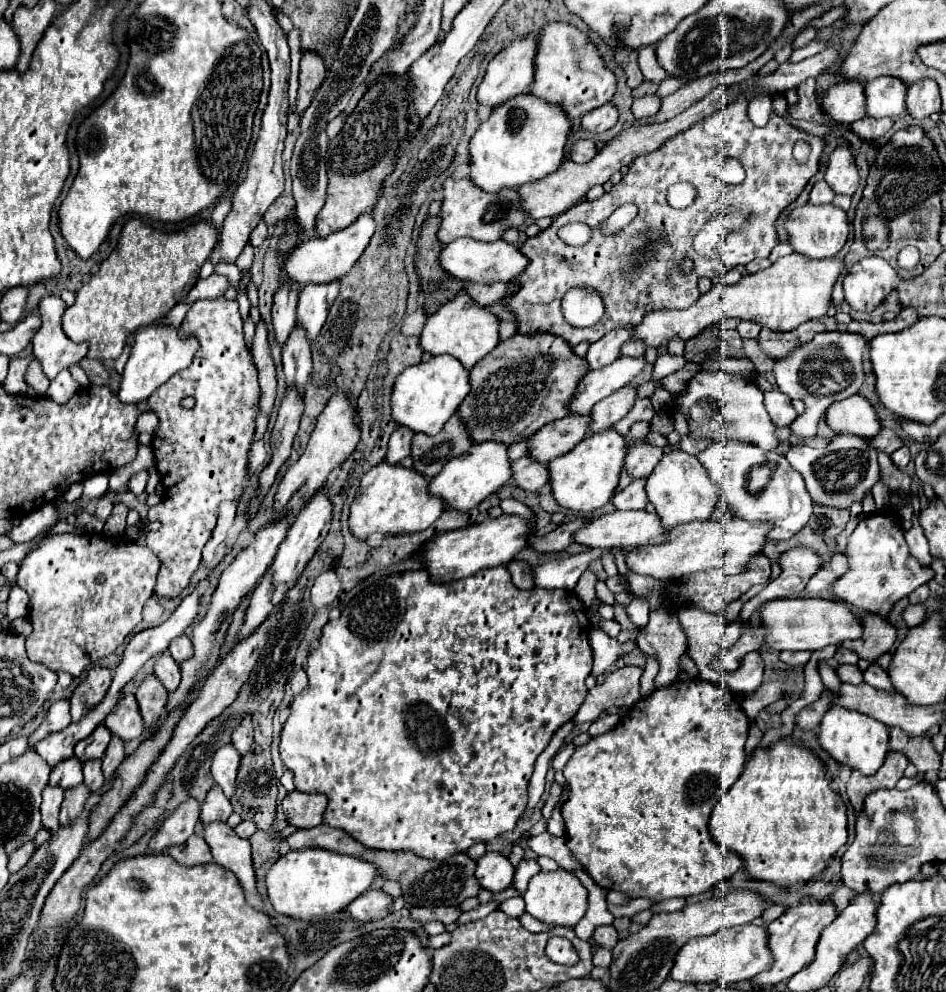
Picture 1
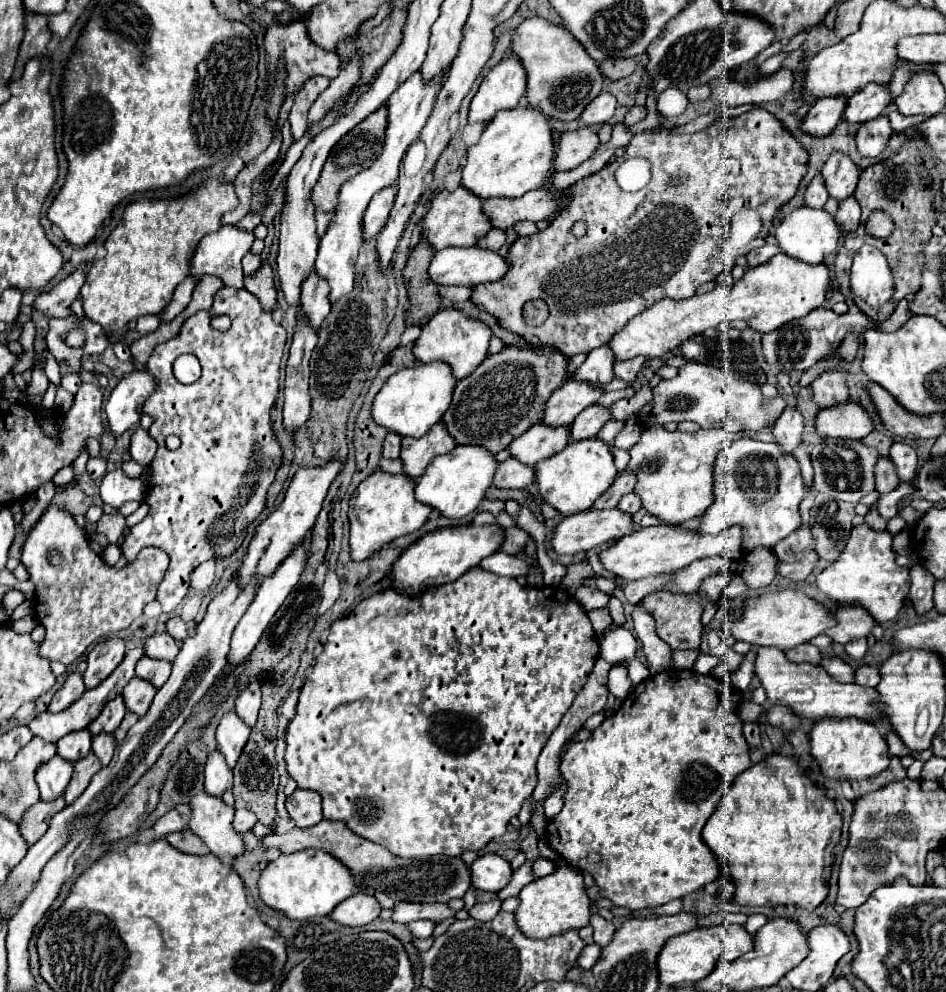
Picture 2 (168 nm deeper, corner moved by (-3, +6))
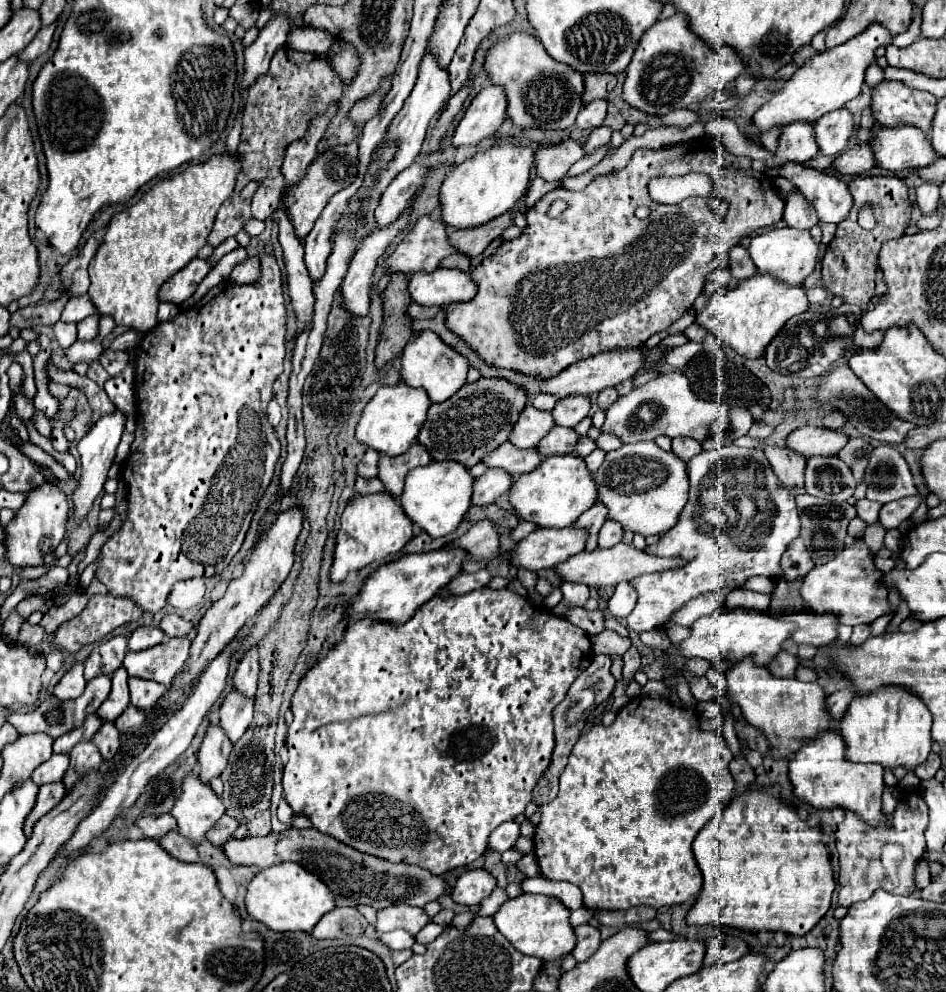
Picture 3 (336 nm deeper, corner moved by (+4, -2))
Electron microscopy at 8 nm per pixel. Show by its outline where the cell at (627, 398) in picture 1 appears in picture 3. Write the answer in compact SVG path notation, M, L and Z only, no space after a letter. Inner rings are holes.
M553 427L535 447L539 451L539 455L543 457L551 457L551 455L567 455L575 449L579 435L573 429L567 427Z

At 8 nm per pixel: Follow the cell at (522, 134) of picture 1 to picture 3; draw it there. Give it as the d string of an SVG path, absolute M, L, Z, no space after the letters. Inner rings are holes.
M499 139L485 151L449 169L441 189L441 221L453 229L473 229L511 211L527 193L529 171L533 167L533 149L519 147L509 139Z

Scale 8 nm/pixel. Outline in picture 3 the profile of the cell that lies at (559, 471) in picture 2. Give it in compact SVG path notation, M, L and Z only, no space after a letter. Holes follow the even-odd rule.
M553 455L541 461L541 465L517 477L509 489L509 503L521 521L531 521L537 527L571 527L581 513L595 505L595 483L585 461L575 455Z

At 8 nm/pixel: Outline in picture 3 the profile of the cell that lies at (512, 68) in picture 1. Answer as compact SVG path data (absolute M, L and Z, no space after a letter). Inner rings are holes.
M487 85L473 97L463 119L457 123L451 145L479 145L483 139L493 137L505 121L505 113L507 101L503 89L497 85Z

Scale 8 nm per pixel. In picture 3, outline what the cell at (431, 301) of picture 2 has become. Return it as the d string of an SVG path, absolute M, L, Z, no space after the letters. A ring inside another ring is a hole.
M393 275L383 291L383 329L375 349L375 365L379 369L393 357L401 355L403 347L413 337L411 319L405 313L407 305L411 305L411 299L407 297L407 281L409 277Z

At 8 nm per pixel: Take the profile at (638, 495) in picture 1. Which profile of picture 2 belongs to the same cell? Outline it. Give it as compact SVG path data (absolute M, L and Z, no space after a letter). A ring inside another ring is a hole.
M632 491L632 493L626 493L622 499L620 499L620 503L618 503L618 509L620 511L626 511L626 513L630 513L630 515L634 515L638 509L642 507L642 501L640 501L640 497Z

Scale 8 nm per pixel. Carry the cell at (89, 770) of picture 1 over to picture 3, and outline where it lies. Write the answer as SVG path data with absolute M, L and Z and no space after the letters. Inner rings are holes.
M105 721L105 723L101 725L101 729L95 733L93 741L97 743L99 751L103 753L103 759L109 759L109 757L113 757L113 755L119 751L119 747L121 747L121 733L115 729L113 723Z

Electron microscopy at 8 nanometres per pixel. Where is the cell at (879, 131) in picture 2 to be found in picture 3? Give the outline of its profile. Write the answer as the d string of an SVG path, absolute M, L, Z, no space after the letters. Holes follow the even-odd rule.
M865 143L841 153L831 167L841 175L859 175L875 167L875 157L871 157L871 149L867 149Z

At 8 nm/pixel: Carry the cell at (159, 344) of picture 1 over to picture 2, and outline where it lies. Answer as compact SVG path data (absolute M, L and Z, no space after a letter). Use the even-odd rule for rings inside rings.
M134 369L118 381L108 405L104 407L110 425L108 429L114 431L116 437L140 421L142 405L156 391L156 387L158 381L148 369Z

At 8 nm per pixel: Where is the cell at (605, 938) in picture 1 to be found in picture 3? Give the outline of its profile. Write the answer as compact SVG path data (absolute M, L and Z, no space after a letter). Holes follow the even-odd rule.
M579 925L579 927L575 927L575 935L577 935L577 945L573 949L573 957L577 961L587 961L601 945L599 929L595 929L591 925Z

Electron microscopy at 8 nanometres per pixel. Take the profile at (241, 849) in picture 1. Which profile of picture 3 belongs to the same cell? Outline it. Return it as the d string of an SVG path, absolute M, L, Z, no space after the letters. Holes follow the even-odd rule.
M191 771L183 777L181 795L175 799L171 815L177 819L179 833L193 843L205 839L207 829L219 821L225 813L223 801L213 793L213 789L203 783L197 771Z

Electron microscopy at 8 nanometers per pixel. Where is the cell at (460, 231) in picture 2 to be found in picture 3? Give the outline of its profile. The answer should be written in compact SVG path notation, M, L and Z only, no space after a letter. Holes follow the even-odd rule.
M425 215L385 259L383 267L385 273L431 273L437 269L441 259L451 253L455 253L455 249L447 245L447 225L443 225L435 215Z

